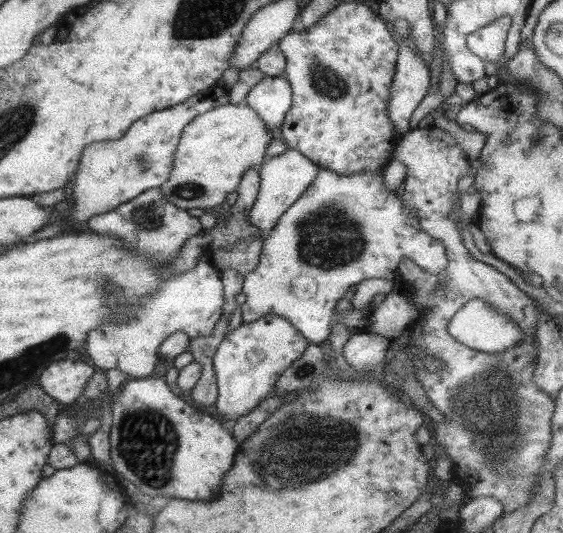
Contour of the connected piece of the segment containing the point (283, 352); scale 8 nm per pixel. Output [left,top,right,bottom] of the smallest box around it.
[213,313,309,420]

